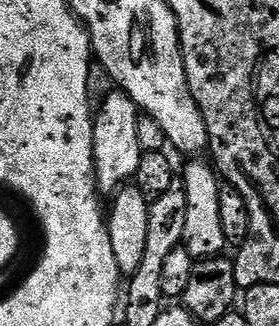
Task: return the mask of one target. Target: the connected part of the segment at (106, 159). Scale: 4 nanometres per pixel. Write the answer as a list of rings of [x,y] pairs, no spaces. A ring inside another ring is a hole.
[[[114,90],[101,108],[96,109],[93,117],[93,173],[102,197],[112,197],[137,175],[142,153],[139,146],[139,118],[142,115],[135,101],[120,90]]]

